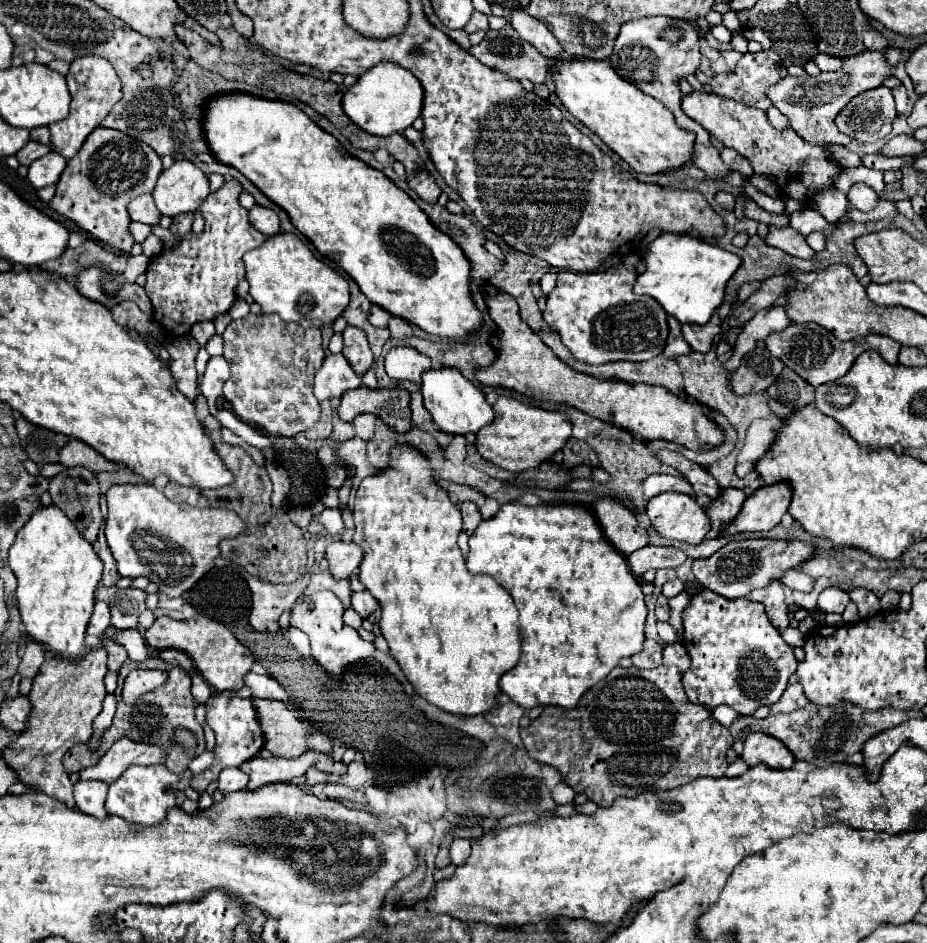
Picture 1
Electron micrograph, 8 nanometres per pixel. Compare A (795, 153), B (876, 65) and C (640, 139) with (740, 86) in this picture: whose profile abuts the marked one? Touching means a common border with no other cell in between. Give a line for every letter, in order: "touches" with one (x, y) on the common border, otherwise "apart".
A: touches (738, 100)
B: touches (770, 86)
C: apart

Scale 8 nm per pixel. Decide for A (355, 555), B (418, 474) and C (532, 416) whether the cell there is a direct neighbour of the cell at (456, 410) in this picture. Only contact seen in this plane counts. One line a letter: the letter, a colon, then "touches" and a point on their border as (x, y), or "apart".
A: apart
B: apart
C: touches (489, 422)

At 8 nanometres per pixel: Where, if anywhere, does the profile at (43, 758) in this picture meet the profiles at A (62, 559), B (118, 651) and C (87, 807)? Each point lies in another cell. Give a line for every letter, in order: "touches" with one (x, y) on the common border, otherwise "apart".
A: touches (71, 659)
B: touches (106, 654)
C: touches (73, 796)

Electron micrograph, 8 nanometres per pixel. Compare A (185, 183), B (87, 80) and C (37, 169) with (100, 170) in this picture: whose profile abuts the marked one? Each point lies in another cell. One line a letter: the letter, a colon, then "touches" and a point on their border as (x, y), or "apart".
A: touches (157, 180)
B: touches (84, 142)
C: touches (61, 172)

